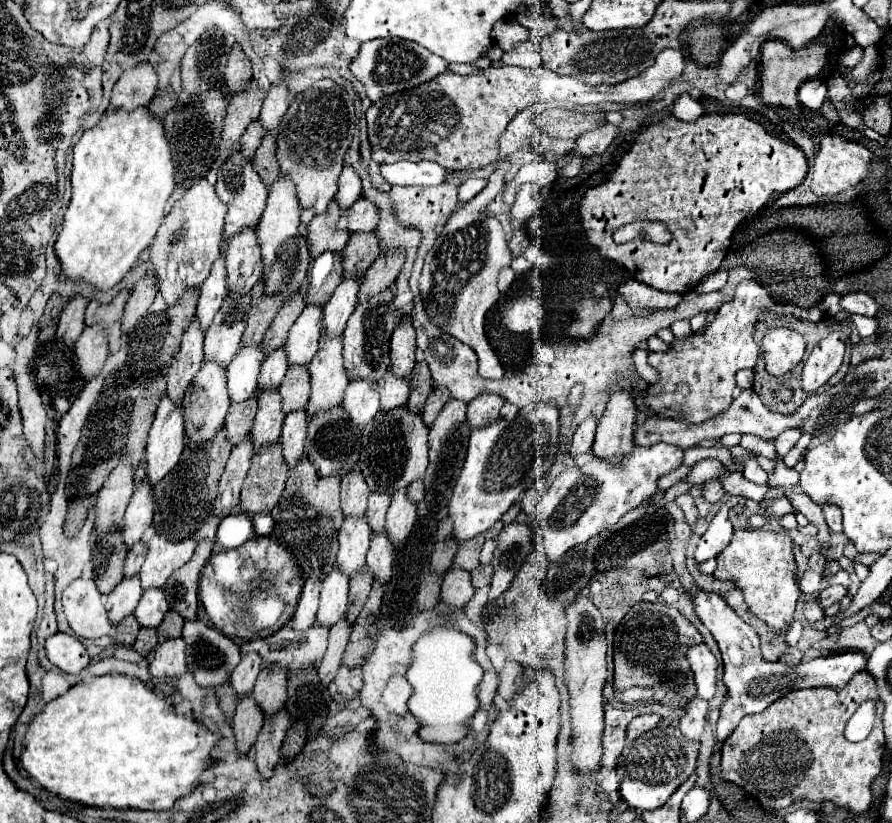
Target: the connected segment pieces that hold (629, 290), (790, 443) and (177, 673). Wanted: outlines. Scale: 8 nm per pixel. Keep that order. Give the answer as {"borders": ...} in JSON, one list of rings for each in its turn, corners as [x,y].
{"borders":[[[[634,279],[620,287],[620,295],[634,309],[672,309],[682,301],[680,293],[664,293]]],[[[786,429],[784,433],[780,433],[780,435],[776,437],[776,443],[774,443],[778,455],[784,457],[784,455],[796,445],[796,441],[800,439],[800,435],[802,435],[802,433],[800,433],[798,429]]],[[[168,639],[154,649],[150,675],[158,679],[176,679],[186,673],[186,649],[182,639]]]]}

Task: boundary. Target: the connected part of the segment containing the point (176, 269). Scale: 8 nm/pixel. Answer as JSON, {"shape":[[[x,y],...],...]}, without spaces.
{"shape":[[[200,179],[192,185],[164,217],[164,223],[150,245],[150,269],[156,273],[156,289],[166,305],[174,305],[178,297],[186,293],[184,289],[200,289],[206,281],[214,261],[222,253],[224,217],[226,205],[220,203],[214,185],[208,179]]]}

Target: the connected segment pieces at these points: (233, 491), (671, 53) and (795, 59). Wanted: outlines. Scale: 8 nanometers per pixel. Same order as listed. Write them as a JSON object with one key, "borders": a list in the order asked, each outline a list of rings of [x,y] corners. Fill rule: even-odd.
{"borders":[[[[246,437],[242,443],[238,443],[232,449],[230,459],[228,459],[226,469],[220,479],[220,487],[218,487],[218,495],[216,495],[214,511],[212,511],[214,515],[230,515],[232,505],[238,505],[240,487],[246,479],[252,455],[254,453],[252,453],[252,445],[250,445],[250,437]]],[[[664,49],[652,67],[642,71],[638,77],[626,79],[618,85],[586,85],[570,75],[558,75],[554,71],[548,71],[546,67],[538,69],[524,69],[524,67],[488,67],[480,69],[472,75],[456,75],[456,73],[440,73],[440,77],[434,77],[432,81],[426,81],[424,85],[404,89],[400,93],[392,93],[382,97],[380,101],[372,103],[366,111],[368,121],[368,141],[372,149],[372,159],[376,163],[396,163],[396,161],[434,161],[444,169],[482,169],[490,163],[494,163],[500,155],[498,143],[500,137],[510,123],[510,119],[520,113],[522,109],[534,105],[534,103],[578,103],[578,105],[594,105],[602,101],[614,101],[614,103],[638,103],[648,101],[654,95],[658,95],[662,89],[666,89],[674,79],[682,77],[686,67],[686,59],[680,53],[680,49]]],[[[766,41],[762,45],[762,57],[760,57],[760,63],[762,63],[762,73],[760,73],[760,97],[766,105],[780,105],[780,107],[786,107],[790,109],[792,113],[802,113],[800,109],[800,103],[798,103],[798,85],[802,85],[802,81],[810,80],[816,77],[824,63],[826,63],[826,47],[824,45],[818,45],[818,43],[810,43],[802,49],[790,49],[788,45],[784,45],[784,41]]]]}

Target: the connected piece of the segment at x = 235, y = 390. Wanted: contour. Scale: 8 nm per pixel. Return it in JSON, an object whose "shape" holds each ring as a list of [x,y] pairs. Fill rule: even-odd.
{"shape":[[[244,345],[228,367],[228,397],[232,403],[242,403],[256,393],[256,379],[264,361],[262,345]]]}

